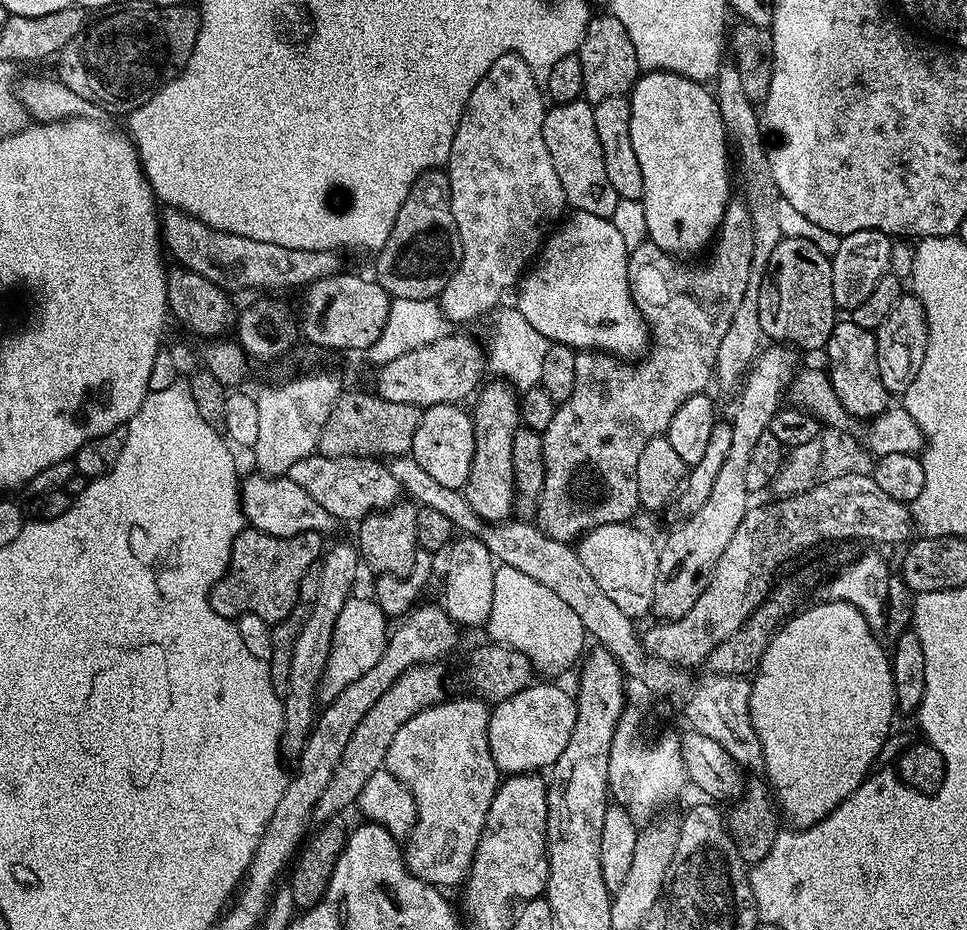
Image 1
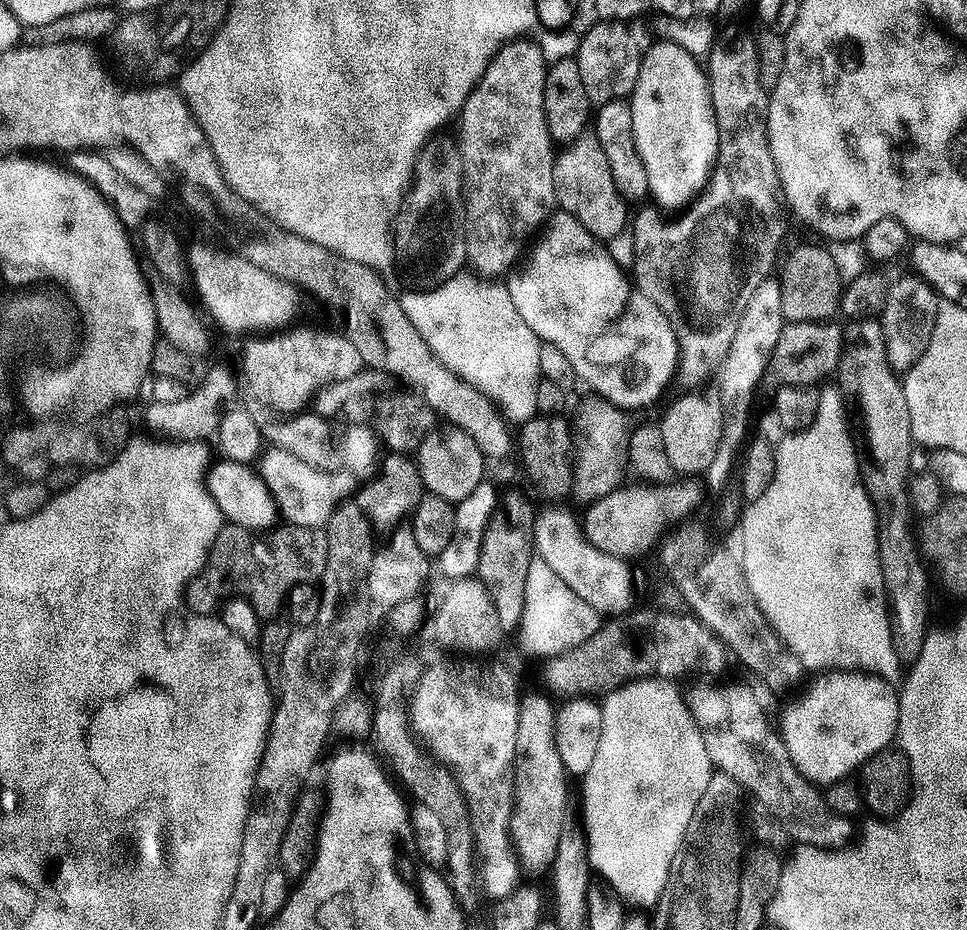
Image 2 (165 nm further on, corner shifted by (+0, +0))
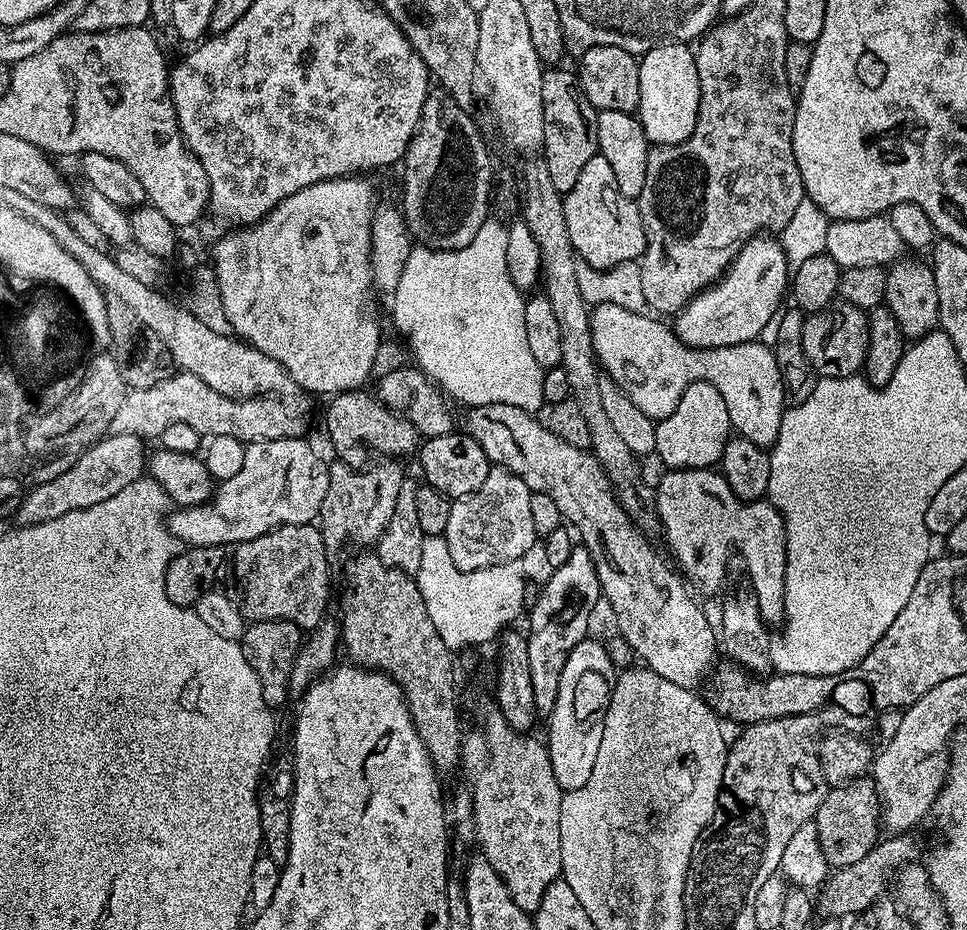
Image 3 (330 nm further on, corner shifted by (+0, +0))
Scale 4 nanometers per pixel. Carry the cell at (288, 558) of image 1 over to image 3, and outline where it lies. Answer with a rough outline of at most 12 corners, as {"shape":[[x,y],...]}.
{"shape":[[319,527],[177,551],[166,598],[224,592],[245,621],[325,623]]}

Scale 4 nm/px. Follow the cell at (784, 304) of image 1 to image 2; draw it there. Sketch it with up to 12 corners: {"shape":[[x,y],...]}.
{"shape":[[804,244],[779,269],[785,321],[831,321],[836,260]]}

